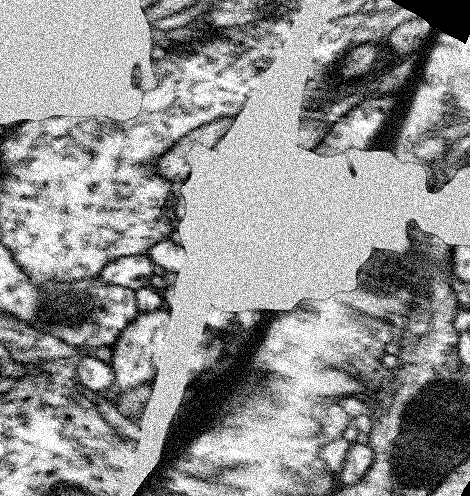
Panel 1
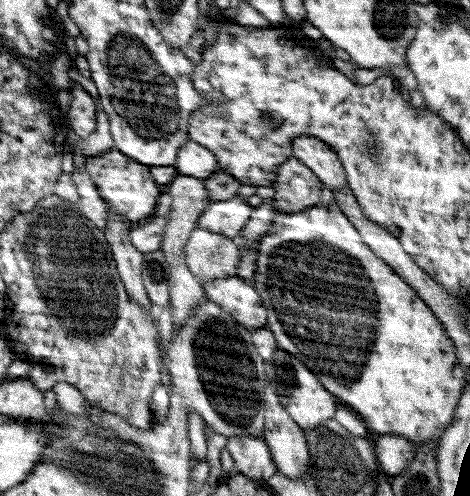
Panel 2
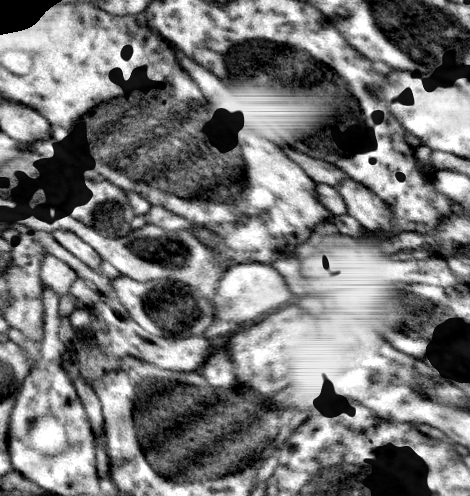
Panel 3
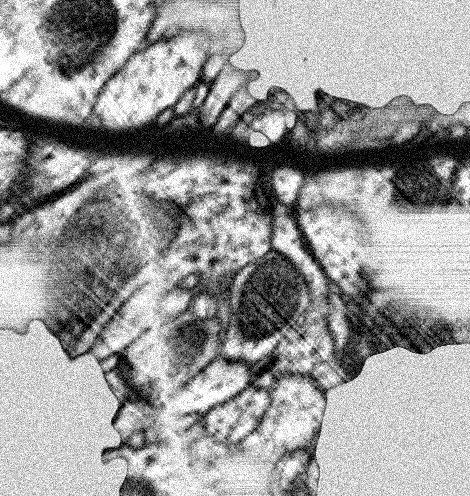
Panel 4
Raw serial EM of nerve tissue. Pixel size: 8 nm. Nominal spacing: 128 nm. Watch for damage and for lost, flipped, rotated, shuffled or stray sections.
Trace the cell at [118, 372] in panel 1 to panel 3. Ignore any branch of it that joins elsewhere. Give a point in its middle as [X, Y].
[276, 346]

